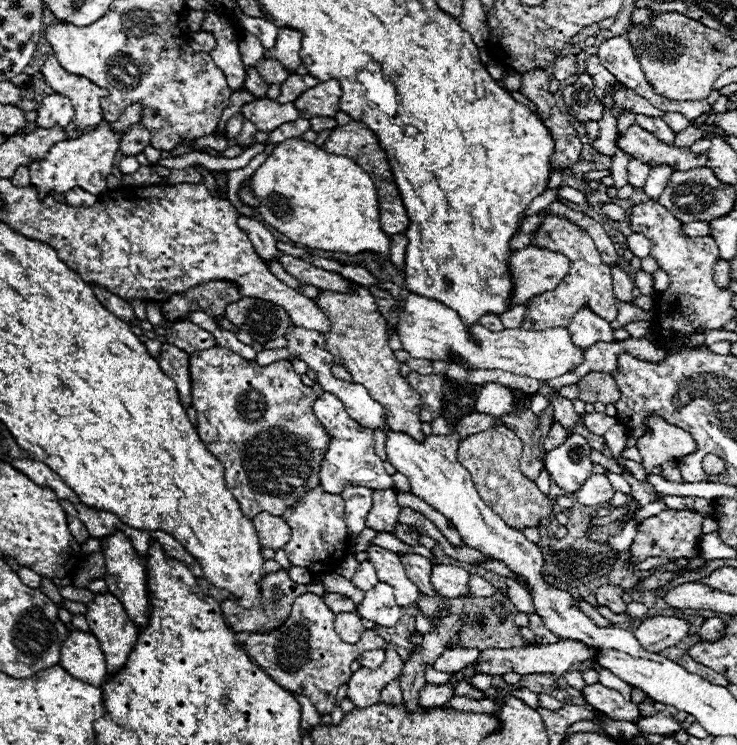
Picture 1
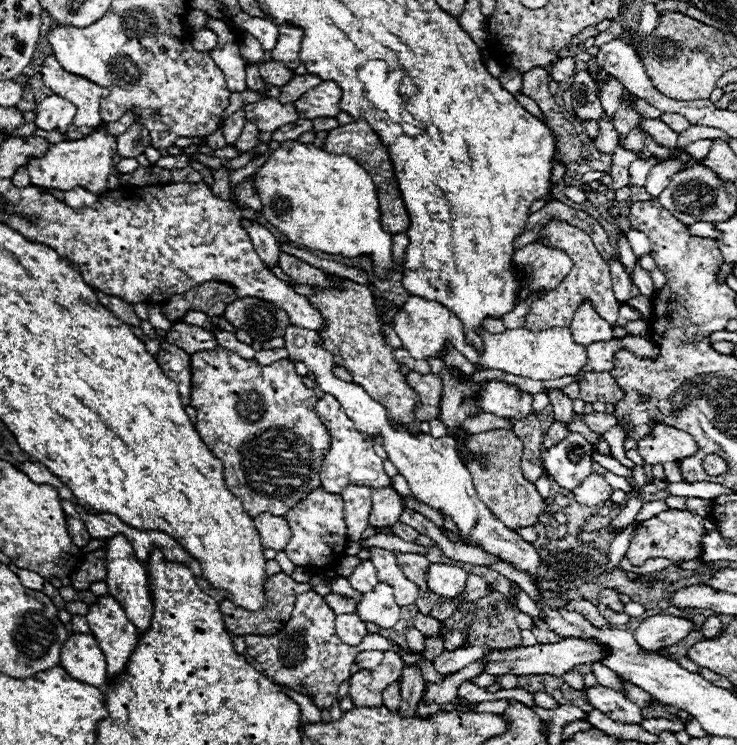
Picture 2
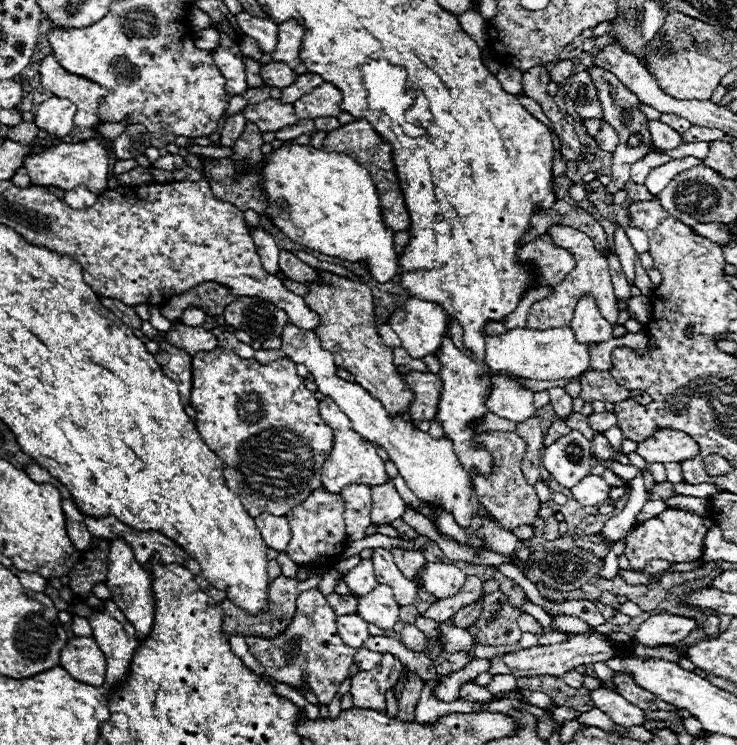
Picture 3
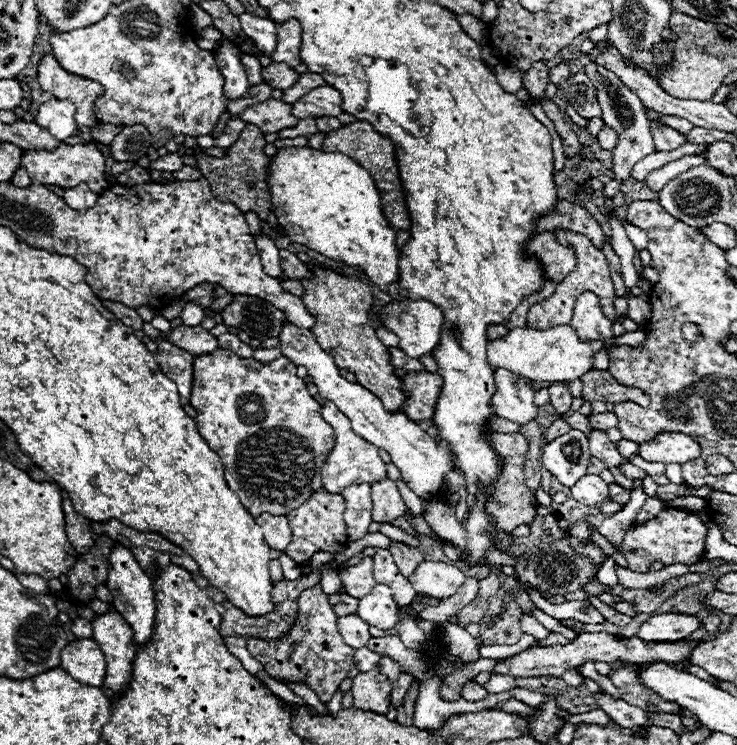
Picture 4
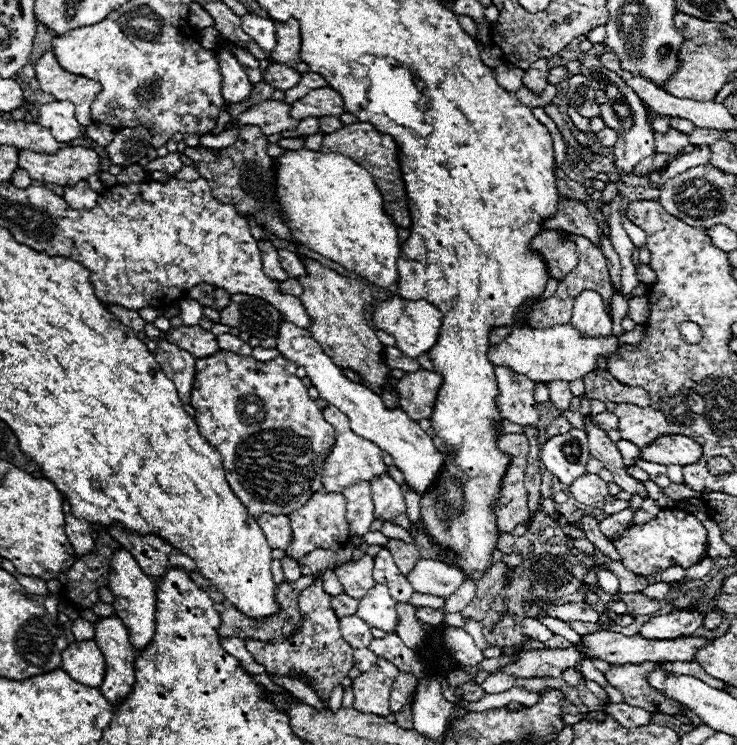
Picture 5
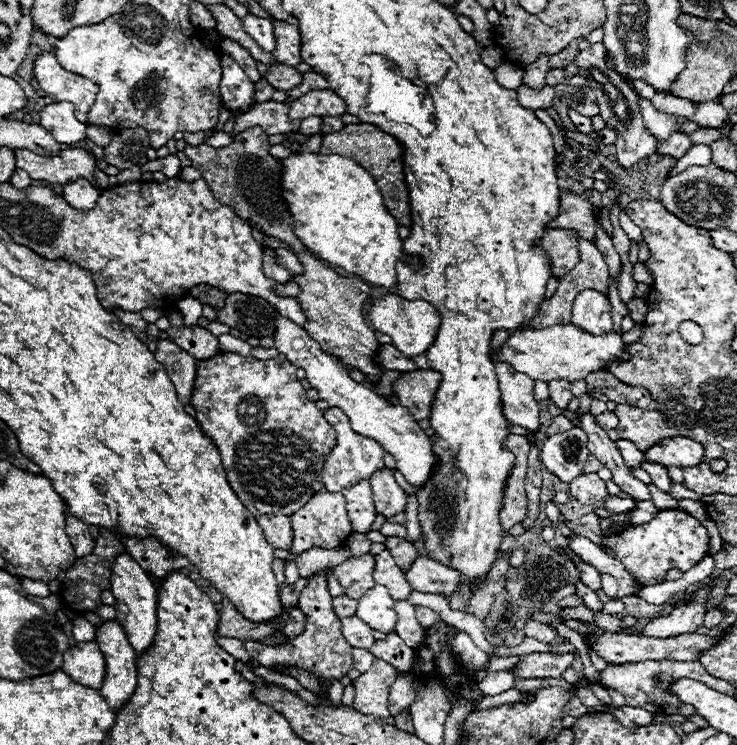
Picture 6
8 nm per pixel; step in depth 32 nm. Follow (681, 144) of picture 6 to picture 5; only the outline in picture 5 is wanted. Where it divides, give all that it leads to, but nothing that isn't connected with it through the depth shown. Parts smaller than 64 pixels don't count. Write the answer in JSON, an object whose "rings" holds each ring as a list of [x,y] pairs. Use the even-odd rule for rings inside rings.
{"rings":[[[670,128],[670,132],[666,132],[666,134],[654,132],[654,140],[656,140],[656,152],[666,152],[666,154],[676,154],[680,148],[690,144],[688,136],[674,128]]]}

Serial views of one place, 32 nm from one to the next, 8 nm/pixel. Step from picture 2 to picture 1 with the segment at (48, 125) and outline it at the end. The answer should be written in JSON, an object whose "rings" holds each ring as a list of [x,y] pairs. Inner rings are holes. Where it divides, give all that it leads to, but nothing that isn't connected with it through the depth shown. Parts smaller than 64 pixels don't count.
{"rings":[[[50,94],[46,96],[38,106],[38,118],[36,124],[42,128],[50,128],[54,124],[60,124],[66,128],[74,118],[74,106],[72,102],[62,94]]]}

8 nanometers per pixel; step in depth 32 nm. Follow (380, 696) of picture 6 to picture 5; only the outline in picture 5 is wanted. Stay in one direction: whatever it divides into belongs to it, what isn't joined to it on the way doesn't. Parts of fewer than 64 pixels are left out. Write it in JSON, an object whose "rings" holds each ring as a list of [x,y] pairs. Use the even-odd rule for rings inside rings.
{"rings":[[[380,658],[374,668],[356,676],[352,680],[354,708],[376,716],[388,716],[388,696],[392,690],[392,682],[398,678],[398,672],[400,670],[396,664]]]}

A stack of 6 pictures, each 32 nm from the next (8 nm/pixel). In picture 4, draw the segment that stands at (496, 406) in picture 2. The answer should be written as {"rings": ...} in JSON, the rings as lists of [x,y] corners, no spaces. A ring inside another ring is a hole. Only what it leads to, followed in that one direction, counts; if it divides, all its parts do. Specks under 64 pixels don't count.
{"rings":[[[508,370],[494,372],[496,392],[492,396],[492,406],[496,416],[512,420],[516,424],[526,424],[536,418],[534,390],[530,388],[526,378],[520,378]]]}

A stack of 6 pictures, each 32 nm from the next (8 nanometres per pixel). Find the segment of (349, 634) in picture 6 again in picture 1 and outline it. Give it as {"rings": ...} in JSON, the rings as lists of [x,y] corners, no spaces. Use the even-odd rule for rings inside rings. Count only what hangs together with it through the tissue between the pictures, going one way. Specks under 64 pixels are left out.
{"rings":[[[342,612],[334,618],[334,628],[338,636],[350,644],[356,644],[360,640],[360,634],[364,632],[364,626],[360,622],[360,616],[356,612]]]}

